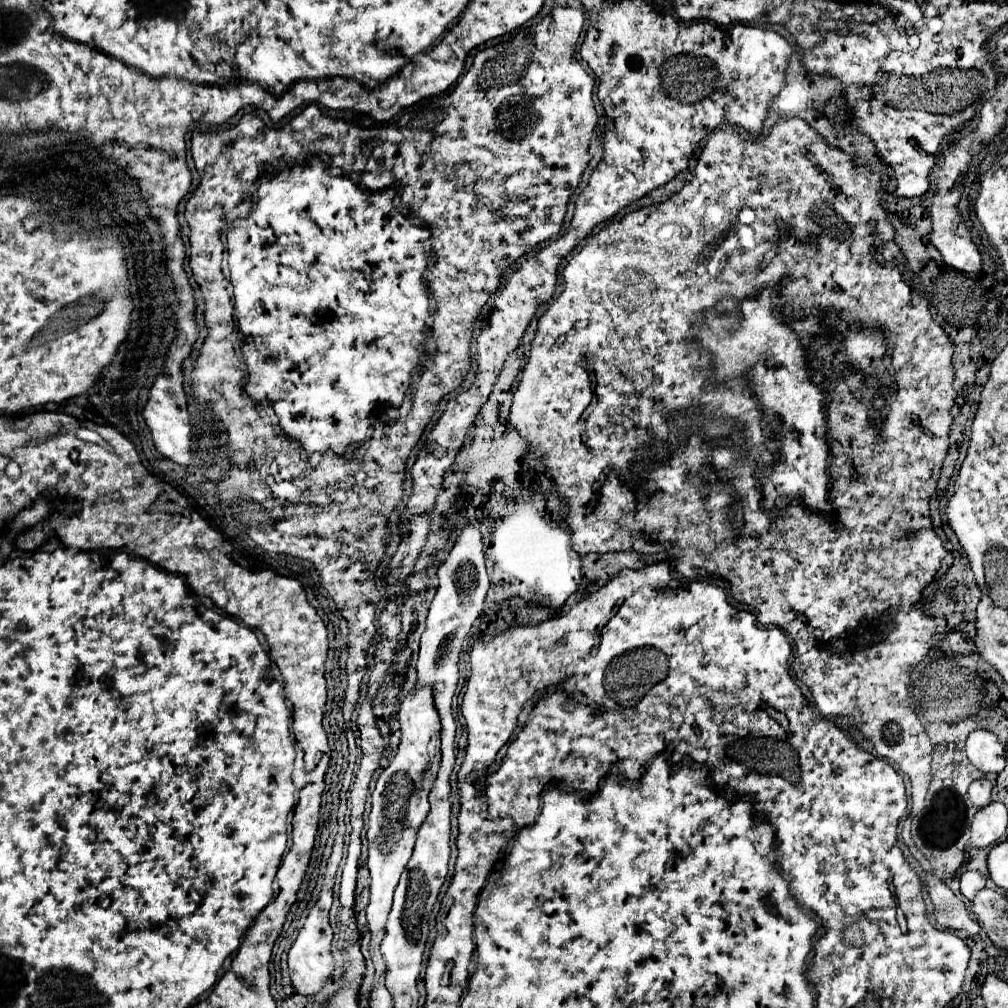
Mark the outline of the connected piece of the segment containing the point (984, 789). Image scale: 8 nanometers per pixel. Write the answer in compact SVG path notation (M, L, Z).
M987 778L975 780L975 782L969 786L969 796L971 796L973 804L979 806L979 808L987 806L987 804L991 802L991 788L993 788L993 784L991 784Z

